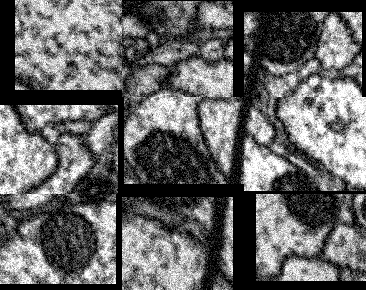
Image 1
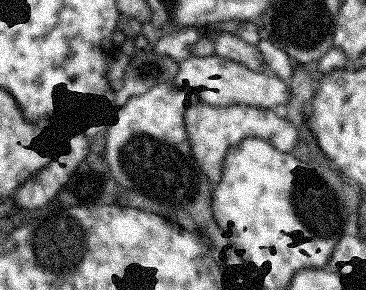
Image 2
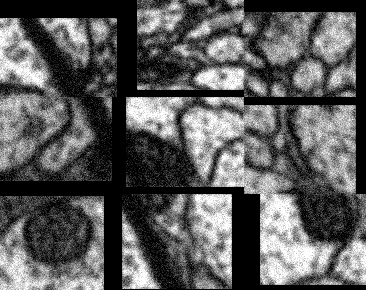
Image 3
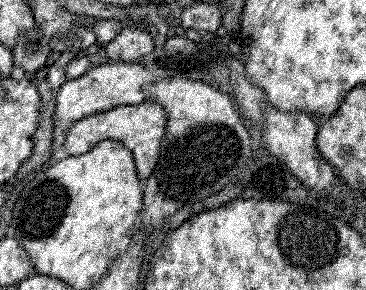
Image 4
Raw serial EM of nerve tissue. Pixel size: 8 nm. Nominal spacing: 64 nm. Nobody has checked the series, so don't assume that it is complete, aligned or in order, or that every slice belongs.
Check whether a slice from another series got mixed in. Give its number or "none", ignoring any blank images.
none

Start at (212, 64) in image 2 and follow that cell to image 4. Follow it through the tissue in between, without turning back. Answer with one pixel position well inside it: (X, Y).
(100, 88)

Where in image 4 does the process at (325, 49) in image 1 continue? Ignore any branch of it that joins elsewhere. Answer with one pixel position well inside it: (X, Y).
(7, 9)

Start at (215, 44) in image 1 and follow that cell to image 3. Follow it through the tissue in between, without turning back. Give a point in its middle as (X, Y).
(186, 50)

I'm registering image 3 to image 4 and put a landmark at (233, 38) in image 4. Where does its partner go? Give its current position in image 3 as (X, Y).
(100, 68)

